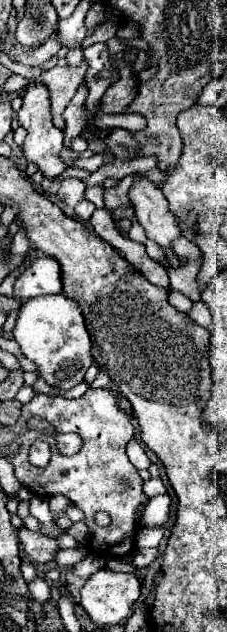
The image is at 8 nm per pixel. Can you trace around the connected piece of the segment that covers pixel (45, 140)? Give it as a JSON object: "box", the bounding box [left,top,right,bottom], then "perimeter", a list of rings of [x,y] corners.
{"box":[18,82,68,176],"perimeter":[[[32,82],[26,86],[24,98],[22,98],[22,108],[18,110],[18,122],[20,126],[26,130],[26,140],[24,140],[24,158],[28,162],[34,162],[38,166],[38,170],[46,176],[58,176],[62,174],[68,166],[58,158],[58,152],[64,148],[62,140],[64,140],[64,132],[58,130],[52,124],[52,100],[50,100],[50,90],[46,88],[46,84],[42,82]]]}

